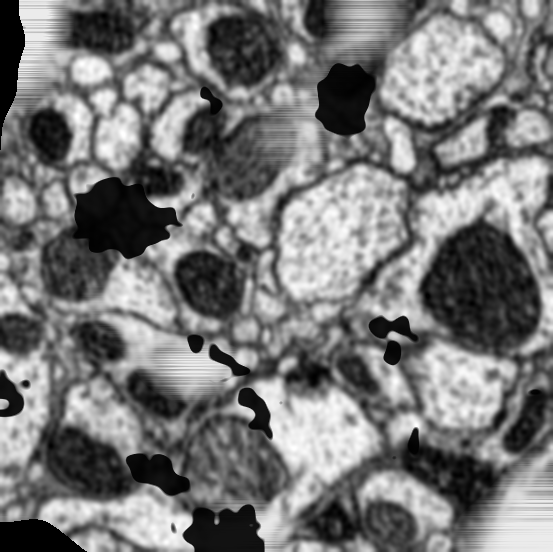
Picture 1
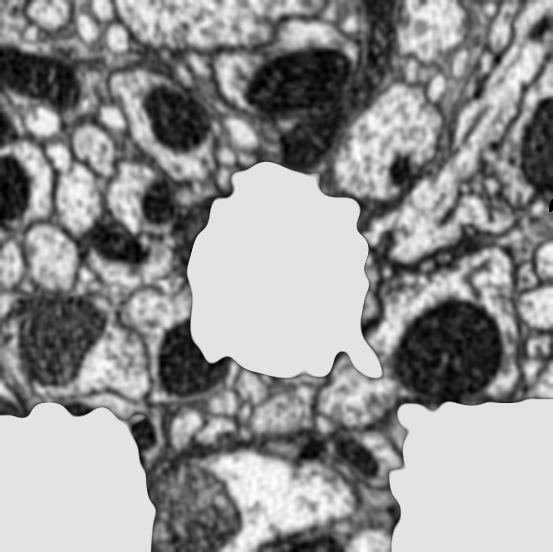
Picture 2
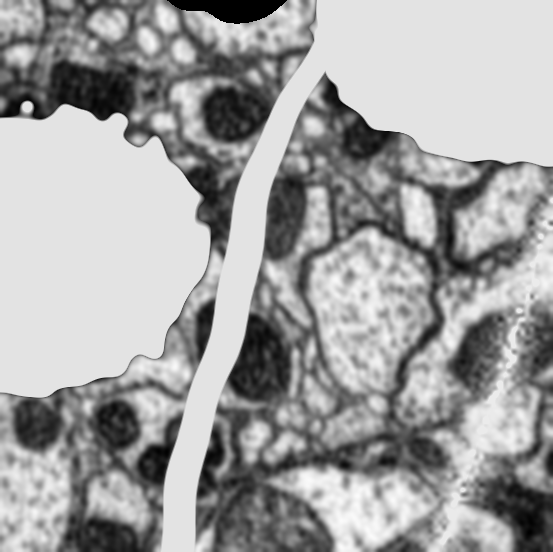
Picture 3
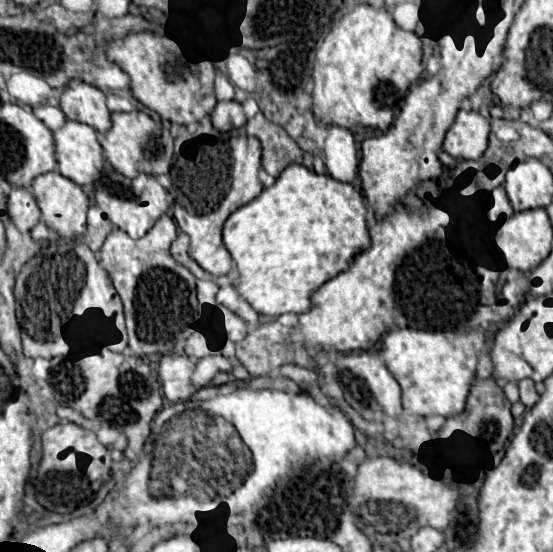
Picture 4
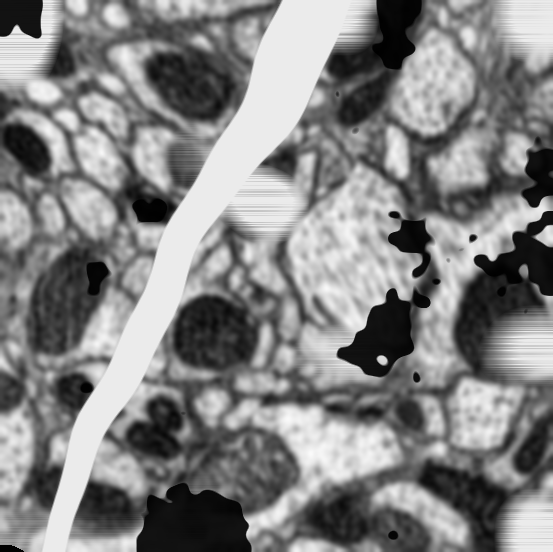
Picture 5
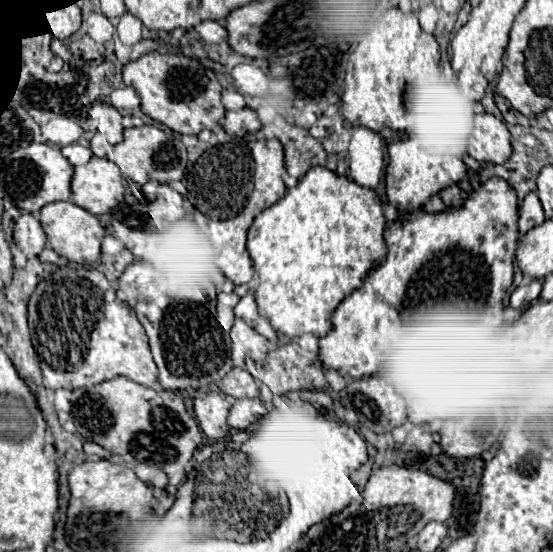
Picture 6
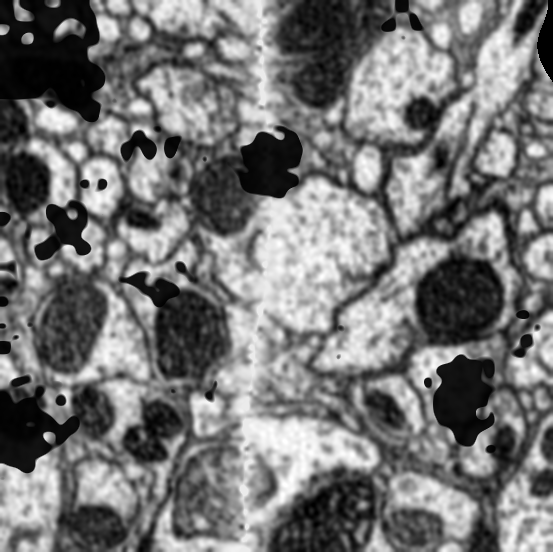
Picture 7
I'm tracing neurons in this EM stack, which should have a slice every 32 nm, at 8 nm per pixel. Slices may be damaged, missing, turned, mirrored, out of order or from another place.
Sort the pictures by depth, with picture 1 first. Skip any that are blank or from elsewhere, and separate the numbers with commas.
1, 5, 3, 2, 6, 4, 7

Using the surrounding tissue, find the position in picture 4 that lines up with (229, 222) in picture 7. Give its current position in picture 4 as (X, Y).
(206, 206)

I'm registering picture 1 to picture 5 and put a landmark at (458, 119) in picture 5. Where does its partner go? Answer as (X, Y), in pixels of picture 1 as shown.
(472, 104)

